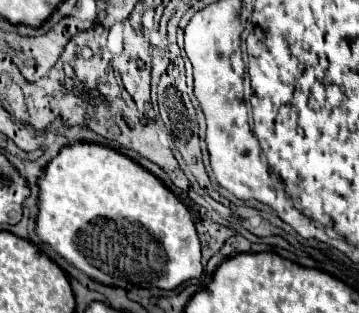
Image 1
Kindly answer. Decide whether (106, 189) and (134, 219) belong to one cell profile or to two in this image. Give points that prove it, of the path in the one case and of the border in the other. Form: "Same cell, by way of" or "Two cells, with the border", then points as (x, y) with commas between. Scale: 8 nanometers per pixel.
Same cell, by way of (118, 203)

